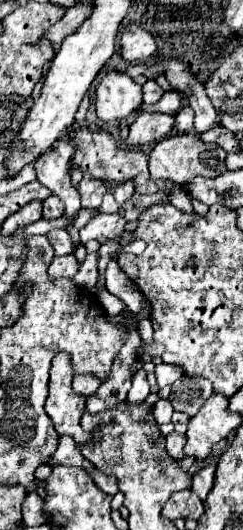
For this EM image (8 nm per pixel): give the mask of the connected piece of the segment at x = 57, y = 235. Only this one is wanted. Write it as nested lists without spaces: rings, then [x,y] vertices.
[[[51,230],[47,234],[53,250],[55,250],[55,256],[65,256],[65,254],[71,254],[73,252],[73,244],[71,244],[71,236],[67,234],[67,230]]]

